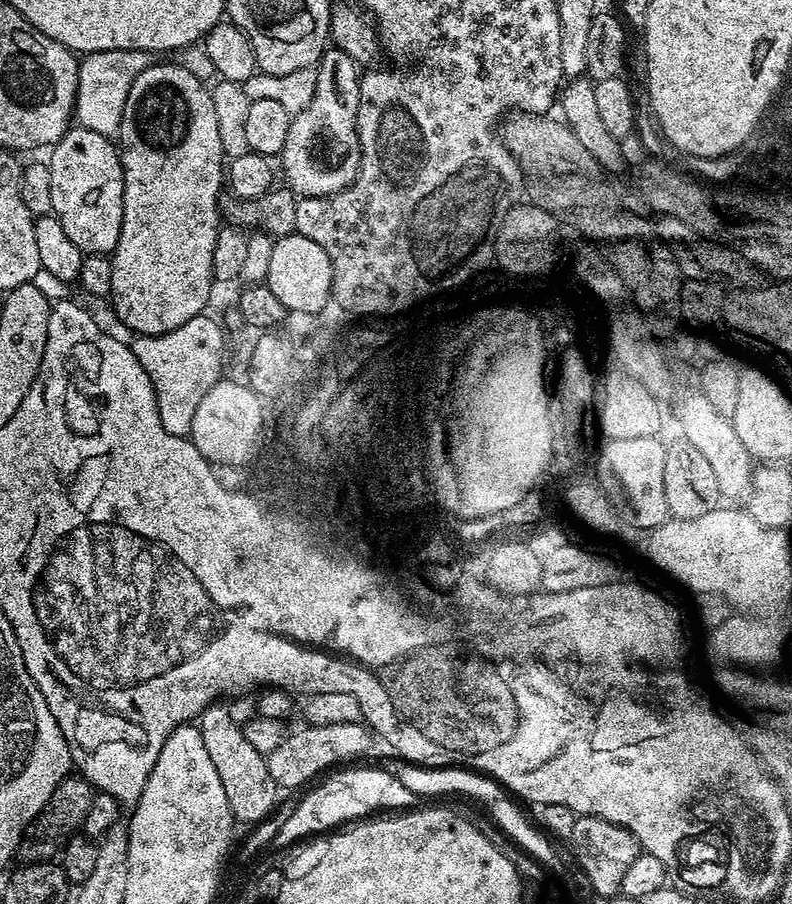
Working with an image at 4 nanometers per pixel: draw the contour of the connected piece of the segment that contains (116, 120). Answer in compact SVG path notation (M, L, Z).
M102 50L87 53L80 60L78 70L75 123L86 130L94 130L94 134L115 137L120 130L130 86L134 86L134 78L138 78L138 74L142 74L149 63L149 53L142 50Z

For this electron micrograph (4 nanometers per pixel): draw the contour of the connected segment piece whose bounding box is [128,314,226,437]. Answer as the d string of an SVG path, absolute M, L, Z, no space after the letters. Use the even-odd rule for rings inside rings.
M195 316L164 335L133 337L128 344L151 380L163 429L175 436L185 437L191 431L198 403L215 383L214 372L220 371L224 362L225 327L207 316Z

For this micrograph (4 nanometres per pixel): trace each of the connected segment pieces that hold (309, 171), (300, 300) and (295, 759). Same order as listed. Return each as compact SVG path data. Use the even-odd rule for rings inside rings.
M328 46L316 72L317 88L313 97L304 109L293 115L290 134L286 134L286 144L278 157L278 164L284 167L283 183L300 198L333 196L347 188L360 169L356 111L360 101L361 69L349 53Z
M300 232L279 237L270 250L270 268L266 283L278 302L289 313L296 311L318 311L326 306L332 294L332 267L330 258L318 242L312 242Z
M342 720L339 724L307 725L297 734L288 735L265 757L272 780L281 788L296 788L320 772L350 764L368 755L375 742L373 733L360 722Z

